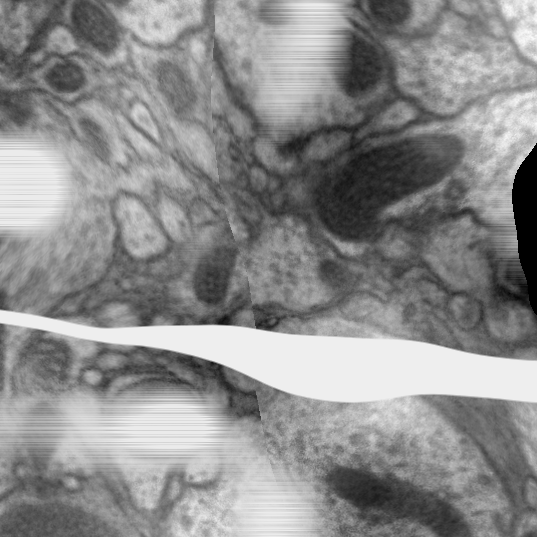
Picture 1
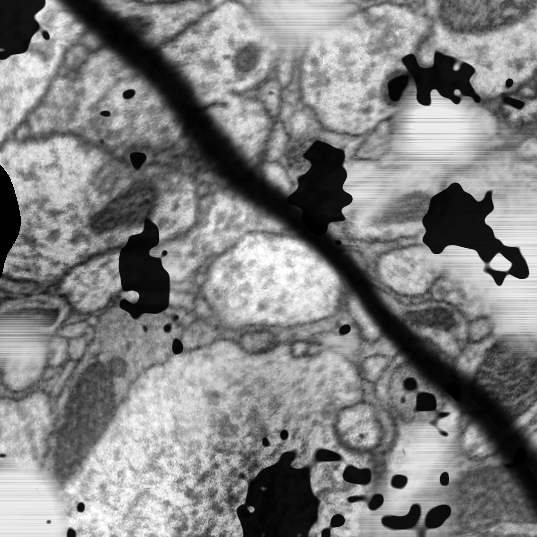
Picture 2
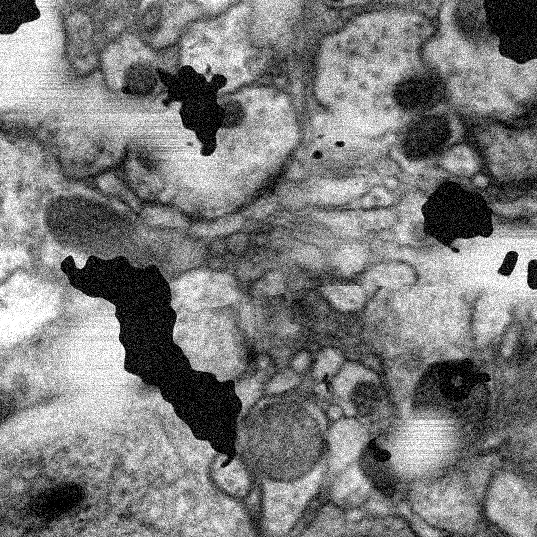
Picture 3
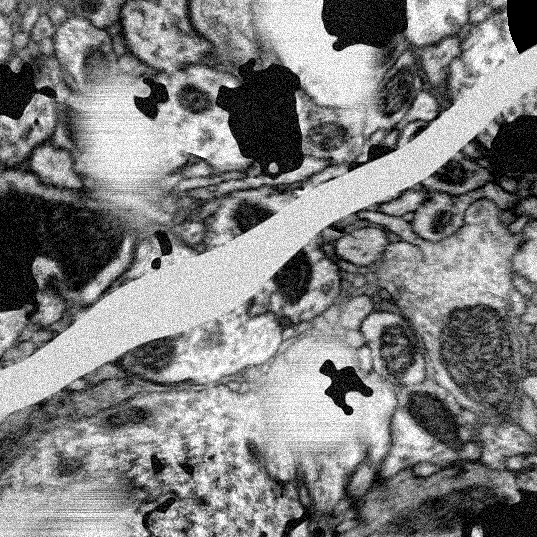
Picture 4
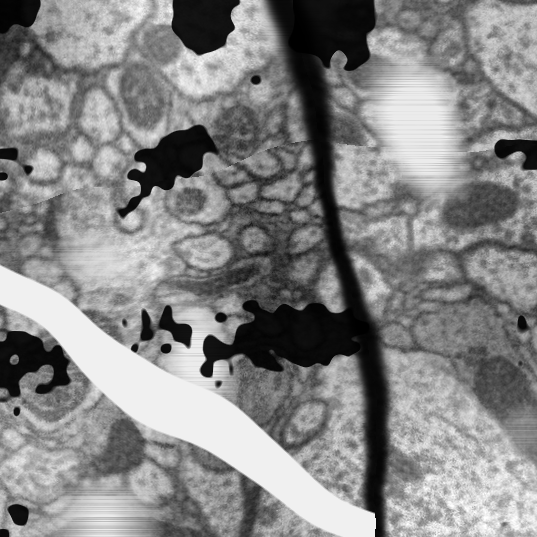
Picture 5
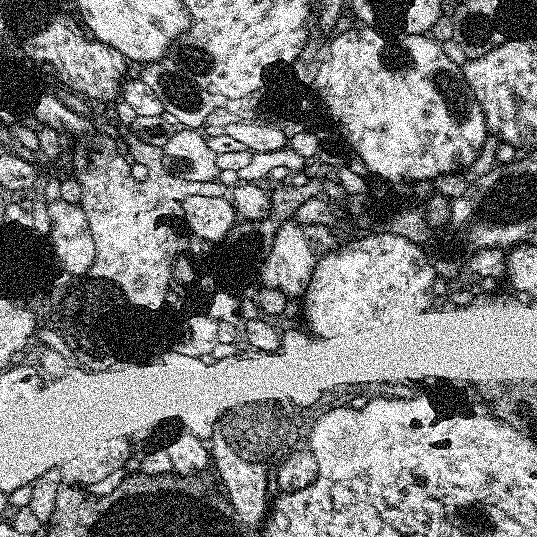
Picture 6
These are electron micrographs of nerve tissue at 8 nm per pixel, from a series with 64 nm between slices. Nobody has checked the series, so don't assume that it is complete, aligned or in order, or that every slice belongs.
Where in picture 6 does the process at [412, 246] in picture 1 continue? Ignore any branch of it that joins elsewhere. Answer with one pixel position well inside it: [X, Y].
[489, 261]

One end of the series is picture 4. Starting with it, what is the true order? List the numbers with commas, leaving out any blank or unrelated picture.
4, 1, 3, 6, 5, 2

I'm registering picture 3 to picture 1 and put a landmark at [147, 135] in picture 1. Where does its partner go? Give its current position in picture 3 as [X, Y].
[376, 207]

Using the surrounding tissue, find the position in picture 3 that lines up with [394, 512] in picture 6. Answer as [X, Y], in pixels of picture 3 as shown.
[137, 495]

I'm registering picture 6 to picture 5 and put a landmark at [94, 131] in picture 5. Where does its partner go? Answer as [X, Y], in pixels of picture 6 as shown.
[135, 104]

